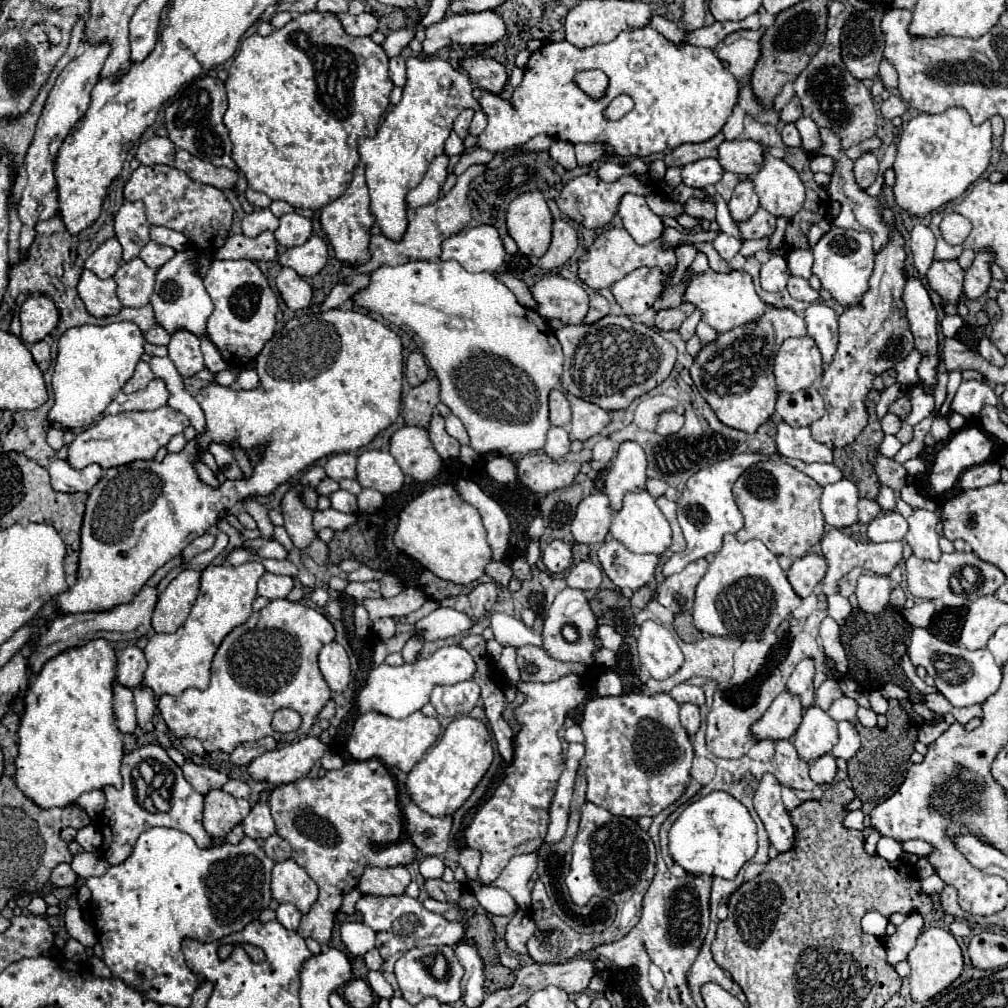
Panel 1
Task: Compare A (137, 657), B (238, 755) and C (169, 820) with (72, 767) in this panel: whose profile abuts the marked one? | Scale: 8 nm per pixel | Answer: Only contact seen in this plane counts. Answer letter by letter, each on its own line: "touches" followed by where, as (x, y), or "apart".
A: touches (116, 666)
B: apart
C: touches (120, 774)

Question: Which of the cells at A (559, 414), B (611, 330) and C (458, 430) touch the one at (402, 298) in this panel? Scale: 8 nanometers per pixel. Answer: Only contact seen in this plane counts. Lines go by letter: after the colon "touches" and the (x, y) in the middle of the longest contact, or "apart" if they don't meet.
A: touches (548, 404)
B: touches (563, 356)
C: touches (458, 418)

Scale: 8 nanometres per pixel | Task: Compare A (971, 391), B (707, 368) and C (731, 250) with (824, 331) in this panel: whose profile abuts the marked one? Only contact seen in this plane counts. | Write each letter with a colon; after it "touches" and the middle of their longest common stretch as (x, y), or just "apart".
A: apart
B: touches (805, 323)
C: apart

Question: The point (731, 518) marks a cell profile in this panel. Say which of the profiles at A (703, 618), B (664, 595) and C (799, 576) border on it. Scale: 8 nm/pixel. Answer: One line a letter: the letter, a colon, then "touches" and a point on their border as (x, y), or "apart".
A: touches (722, 541)
B: touches (685, 566)
C: apart

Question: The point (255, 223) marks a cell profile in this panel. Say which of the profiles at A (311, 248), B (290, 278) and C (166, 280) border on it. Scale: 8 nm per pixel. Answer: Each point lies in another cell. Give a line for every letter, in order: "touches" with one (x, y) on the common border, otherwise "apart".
A: apart
B: apart
C: apart

